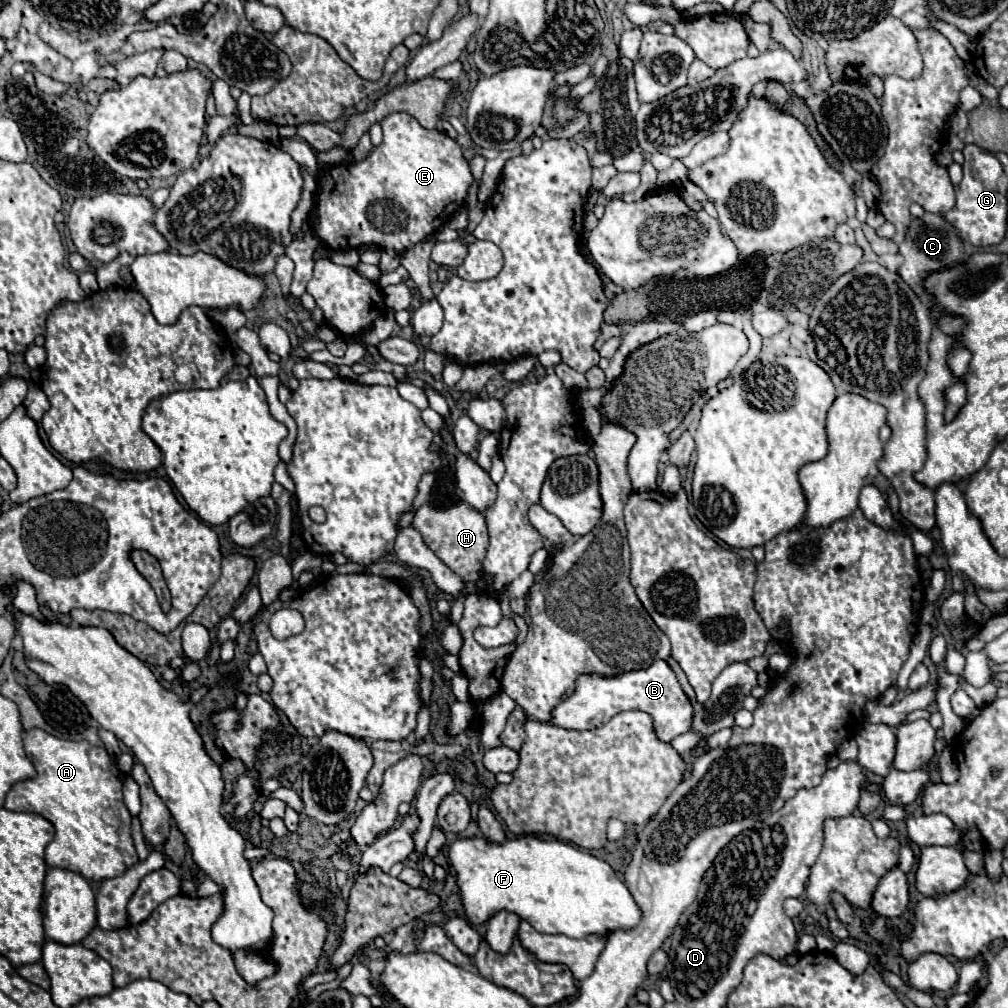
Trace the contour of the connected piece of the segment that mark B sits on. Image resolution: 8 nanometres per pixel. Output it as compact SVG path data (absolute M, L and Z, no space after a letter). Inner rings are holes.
M657 660L645 670L631 670L629 674L617 674L617 678L601 678L601 674L581 674L581 678L577 678L575 692L553 708L549 722L561 728L591 730L599 728L617 712L625 710L643 710L651 714L655 732L663 742L671 742L675 736L689 732L689 722L693 720L693 706L681 690L675 672L667 666L665 660Z

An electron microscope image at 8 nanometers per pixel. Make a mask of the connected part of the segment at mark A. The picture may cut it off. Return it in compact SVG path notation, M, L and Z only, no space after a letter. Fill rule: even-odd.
M39 728L27 730L23 734L23 740L25 740L25 752L33 762L37 776L15 784L7 794L5 808L13 812L35 812L47 818L55 826L55 838L45 848L47 866L77 872L87 880L105 880L105 878L115 878L117 874L123 874L129 866L137 864L137 852L131 838L131 814L123 804L123 792L121 792L125 774L117 770L117 764L113 762L113 758L109 758L105 748L93 746L85 740L81 742L61 740Z

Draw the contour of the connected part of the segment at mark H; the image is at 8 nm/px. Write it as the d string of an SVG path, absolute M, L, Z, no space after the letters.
M463 502L451 508L433 508L431 504L425 504L415 512L411 526L421 534L427 548L433 550L435 556L441 558L459 578L463 578L465 582L473 582L479 578L489 546L489 534L483 514Z

